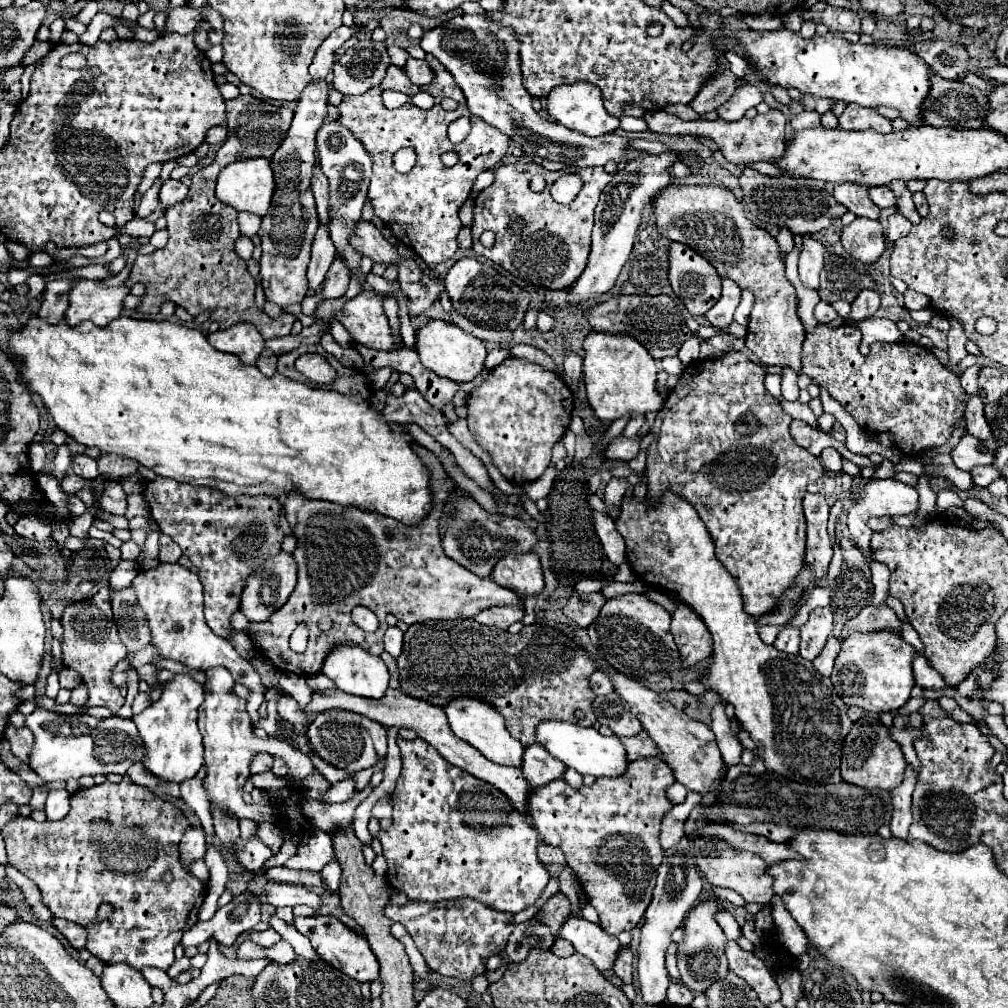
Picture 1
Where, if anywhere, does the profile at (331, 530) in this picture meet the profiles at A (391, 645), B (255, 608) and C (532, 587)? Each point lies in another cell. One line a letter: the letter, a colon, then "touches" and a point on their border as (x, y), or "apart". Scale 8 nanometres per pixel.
A: touches (382, 638)
B: touches (288, 597)
C: touches (506, 587)

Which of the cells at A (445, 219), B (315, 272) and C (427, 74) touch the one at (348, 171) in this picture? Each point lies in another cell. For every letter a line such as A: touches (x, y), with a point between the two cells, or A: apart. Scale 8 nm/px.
A: touches (364, 148)
B: touches (332, 241)
C: apart

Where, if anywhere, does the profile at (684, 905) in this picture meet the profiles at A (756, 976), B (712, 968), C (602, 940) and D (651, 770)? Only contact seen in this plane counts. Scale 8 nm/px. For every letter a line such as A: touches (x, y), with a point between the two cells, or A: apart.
A: apart
B: touches (688, 913)
C: apart
D: touches (655, 883)

